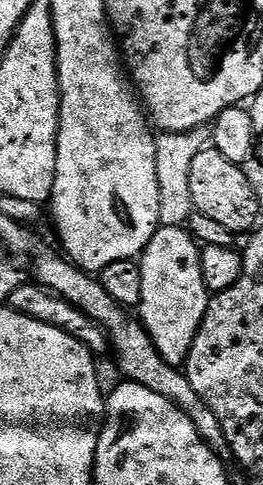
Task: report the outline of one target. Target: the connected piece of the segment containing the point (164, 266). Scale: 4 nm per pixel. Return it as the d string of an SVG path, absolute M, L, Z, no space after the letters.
M160 226L145 245L137 262L141 273L137 318L143 324L157 353L169 365L182 368L209 302L209 292L201 277L201 247L190 230Z

